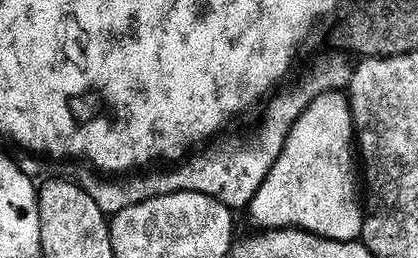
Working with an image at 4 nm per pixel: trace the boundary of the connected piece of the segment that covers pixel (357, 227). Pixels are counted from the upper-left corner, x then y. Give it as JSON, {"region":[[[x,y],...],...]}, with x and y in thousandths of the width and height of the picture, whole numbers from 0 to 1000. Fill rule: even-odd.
{"region":[[[789,357],[768,380],[758,380],[730,426],[730,442],[720,442],[720,457],[711,457],[711,473],[701,488],[701,504],[691,519],[691,535],[682,550],[682,566],[672,581],[672,605],[663,612],[663,628],[615,736],[596,795],[596,826],[600,822],[600,853],[612,868],[620,891],[675,891],[682,884],[715,884],[725,899],[746,899],[754,915],[773,915],[780,930],[844,930],[856,934],[868,907],[868,845],[873,833],[871,795],[864,787],[864,729],[849,717],[849,636],[854,651],[854,605],[844,585],[844,547],[849,543],[849,477],[840,453],[840,395],[821,357]]]}

